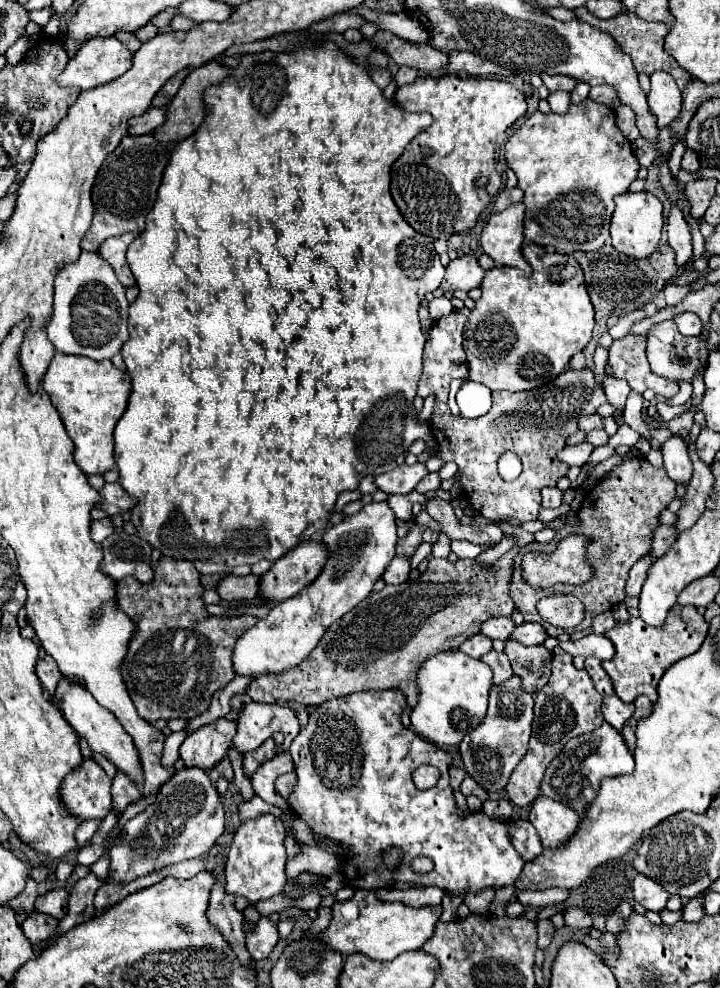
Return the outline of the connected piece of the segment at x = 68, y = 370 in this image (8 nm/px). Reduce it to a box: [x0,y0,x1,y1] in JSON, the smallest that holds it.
[43,354,131,474]

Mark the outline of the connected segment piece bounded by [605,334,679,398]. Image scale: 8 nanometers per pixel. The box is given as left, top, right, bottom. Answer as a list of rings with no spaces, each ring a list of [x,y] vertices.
[[[627,334],[621,340],[613,340],[609,348],[609,362],[605,366],[605,374],[627,380],[631,390],[637,394],[643,394],[647,388],[651,388],[659,396],[673,398],[679,392],[679,384],[655,376],[649,370],[649,362],[645,356],[645,340],[645,336],[637,334]]]

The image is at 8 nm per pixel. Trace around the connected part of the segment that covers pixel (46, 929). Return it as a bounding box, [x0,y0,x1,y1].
[21,912,59,946]

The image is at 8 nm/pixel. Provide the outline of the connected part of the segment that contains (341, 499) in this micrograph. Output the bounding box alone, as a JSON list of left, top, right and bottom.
[333,490,362,512]

